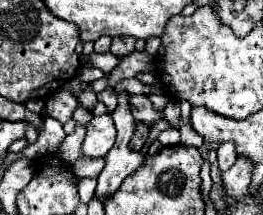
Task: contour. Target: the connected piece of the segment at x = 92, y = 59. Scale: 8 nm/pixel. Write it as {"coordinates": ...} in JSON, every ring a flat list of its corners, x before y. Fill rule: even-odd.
{"coordinates":[[93,52,93,54,89,54,89,56,83,56,83,62,85,62,87,66,101,68,103,72,111,72,111,70,117,66,119,58,115,58,111,52,105,52,105,54,97,54,97,52]]}

